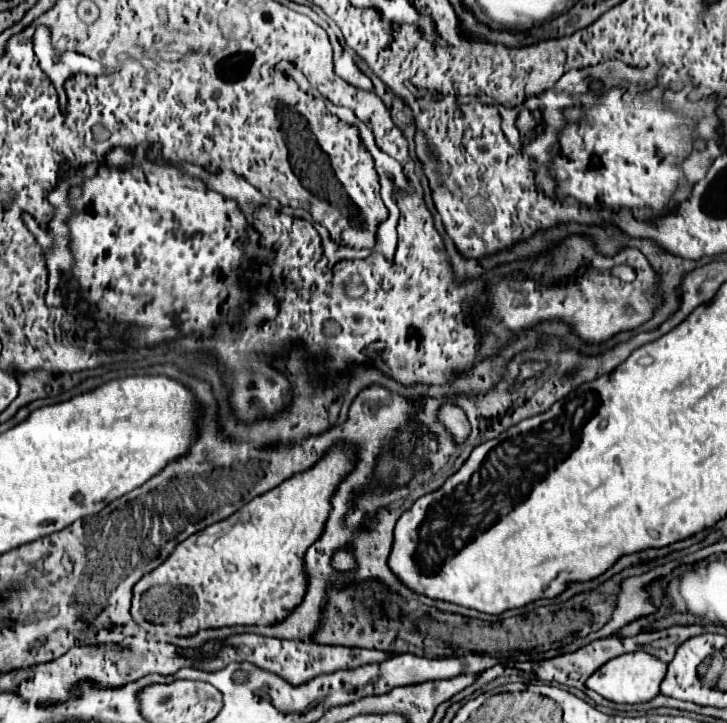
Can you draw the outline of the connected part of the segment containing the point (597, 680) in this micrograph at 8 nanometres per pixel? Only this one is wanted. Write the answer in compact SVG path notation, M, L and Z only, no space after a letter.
M633 651L633 653L623 653L619 657L609 659L585 681L585 685L589 687L589 683L595 683L593 691L597 691L599 695L615 703L647 703L659 695L659 685L665 673L667 673L667 663L663 663L651 653Z

